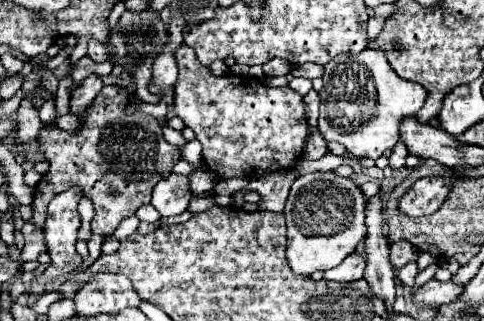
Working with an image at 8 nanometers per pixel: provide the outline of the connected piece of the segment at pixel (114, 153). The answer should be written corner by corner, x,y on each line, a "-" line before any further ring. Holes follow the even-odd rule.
104,93
88,105
86,117
74,133
58,129
56,125
44,125
36,147
44,159
50,161
50,169
34,189
32,221
42,227
50,199
66,187
78,185
94,203
92,233
102,237
110,237
122,219
134,215
140,205
150,203
154,185
166,179
172,173
174,161
180,159
178,147
164,139
162,127
158,131
158,121
152,115
140,111
128,113
126,103
118,105
104,97
-
110,187
118,189
118,197
108,197

